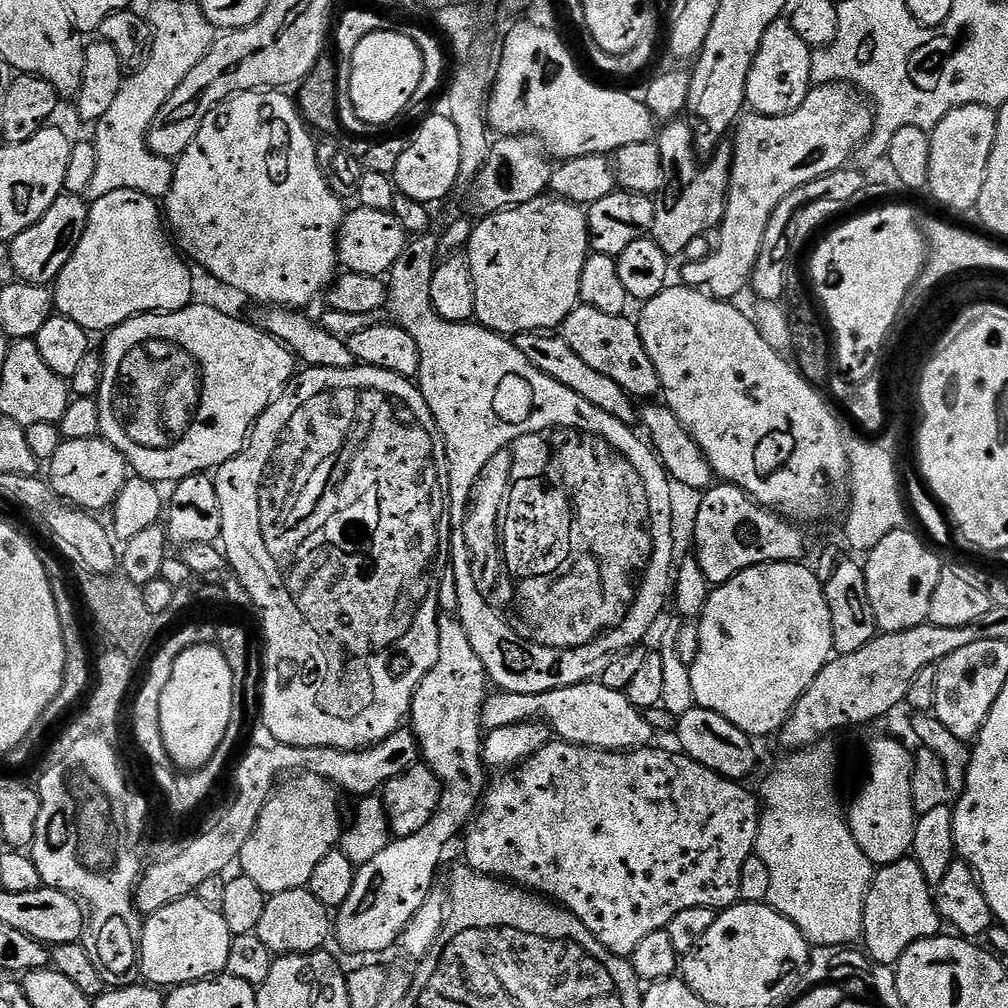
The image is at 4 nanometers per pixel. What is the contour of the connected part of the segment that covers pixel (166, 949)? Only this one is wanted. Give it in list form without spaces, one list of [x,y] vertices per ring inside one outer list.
[[[194,894],[167,904],[162,910],[151,913],[140,929],[140,958],[138,972],[149,985],[171,990],[181,984],[227,973],[230,962],[230,926],[220,910],[210,910]]]

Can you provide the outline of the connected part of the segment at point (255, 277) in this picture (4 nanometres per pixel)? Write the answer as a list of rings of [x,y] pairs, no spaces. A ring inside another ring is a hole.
[[[257,90],[255,92],[237,92],[234,96],[229,96],[227,100],[222,100],[216,104],[206,114],[206,118],[202,122],[202,126],[198,126],[198,134],[194,134],[194,138],[190,142],[190,146],[186,146],[186,150],[178,159],[175,161],[172,170],[172,185],[168,191],[166,197],[166,224],[170,229],[171,235],[174,237],[175,243],[178,245],[179,251],[183,253],[185,257],[197,269],[205,268],[210,275],[216,280],[221,280],[228,288],[233,288],[236,292],[241,292],[244,296],[249,296],[252,300],[257,300],[258,303],[264,304],[260,306],[279,306],[281,308],[294,308],[297,310],[307,309],[307,304],[312,304],[316,299],[323,297],[327,293],[328,289],[331,288],[333,280],[338,275],[338,257],[336,254],[336,236],[340,233],[340,224],[343,222],[346,215],[346,207],[344,208],[345,201],[341,197],[334,194],[334,190],[330,190],[330,186],[326,186],[326,178],[322,178],[322,170],[318,170],[318,158],[316,157],[316,140],[314,139],[313,133],[310,131],[307,124],[300,117],[300,110],[296,107],[295,99],[291,95],[285,94],[280,90]]]

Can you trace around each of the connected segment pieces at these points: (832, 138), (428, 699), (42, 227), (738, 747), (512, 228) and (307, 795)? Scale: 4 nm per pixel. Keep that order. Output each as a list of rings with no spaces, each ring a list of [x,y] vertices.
[[[844,82],[809,88],[802,106],[790,114],[745,115],[734,128],[736,144],[731,145],[732,169],[726,210],[718,229],[720,237],[715,237],[712,252],[706,259],[683,265],[681,281],[717,300],[735,301],[735,296],[749,287],[762,250],[762,238],[766,238],[766,226],[770,226],[778,202],[794,194],[798,186],[806,186],[806,182],[845,167],[872,133],[873,119],[869,101]]]
[[[444,614],[438,619],[438,662],[420,680],[420,685],[412,695],[412,710],[410,713],[410,730],[416,735],[420,744],[420,754],[423,763],[427,764],[436,777],[440,779],[440,801],[438,810],[418,830],[418,834],[410,834],[393,839],[385,848],[378,850],[370,862],[359,865],[356,869],[354,887],[346,902],[334,912],[334,940],[340,943],[344,952],[352,956],[368,956],[371,952],[384,952],[392,943],[399,941],[404,935],[404,928],[418,914],[418,906],[426,902],[426,898],[434,890],[432,884],[436,880],[436,871],[440,868],[440,859],[452,839],[459,837],[467,829],[475,817],[486,791],[484,784],[484,736],[480,715],[484,705],[484,697],[490,691],[488,671],[482,666],[482,658],[474,654],[474,646],[470,646],[470,637],[462,622],[455,615]]]
[[[62,194],[53,202],[50,210],[46,210],[46,214],[42,214],[42,218],[34,222],[34,226],[22,230],[22,234],[18,234],[11,240],[7,245],[8,260],[23,283],[48,286],[55,281],[62,266],[70,262],[74,254],[74,246],[78,246],[78,238],[82,238],[86,230],[88,209],[89,205],[83,195]]]
[[[691,706],[679,713],[674,733],[675,739],[680,739],[679,751],[690,757],[694,762],[714,770],[720,776],[737,782],[747,781],[747,776],[756,768],[756,748],[753,737],[738,730],[734,722],[726,722],[722,714],[714,714],[714,710],[706,710],[699,706]]]
[[[545,194],[534,198],[525,204],[519,204],[513,208],[506,208],[502,212],[494,212],[483,217],[481,224],[477,223],[472,230],[472,237],[468,239],[466,245],[466,255],[470,274],[474,282],[474,306],[476,307],[475,323],[488,328],[491,332],[498,332],[502,336],[515,338],[521,336],[523,332],[548,332],[556,330],[580,304],[580,291],[578,282],[582,282],[582,266],[586,266],[586,258],[590,254],[588,247],[588,217],[585,209],[578,204],[572,204],[568,200],[562,200],[555,194]]]
[[[307,774],[289,780],[292,781],[281,783],[263,801],[260,817],[238,857],[239,871],[268,896],[305,887],[318,862],[337,847],[342,835],[340,808],[336,805],[337,789],[328,781]]]

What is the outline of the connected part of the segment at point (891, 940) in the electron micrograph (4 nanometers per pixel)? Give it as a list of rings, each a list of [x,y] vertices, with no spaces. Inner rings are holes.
[[[905,858],[885,864],[872,877],[872,885],[864,903],[862,944],[869,956],[879,964],[895,965],[914,942],[925,940],[941,931],[942,921],[936,912],[933,889],[928,887],[918,862]]]

